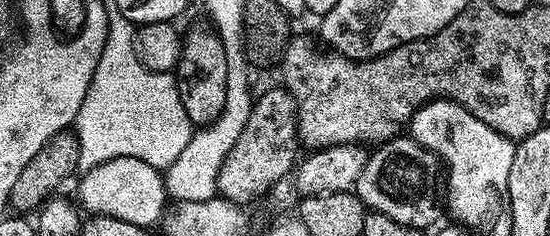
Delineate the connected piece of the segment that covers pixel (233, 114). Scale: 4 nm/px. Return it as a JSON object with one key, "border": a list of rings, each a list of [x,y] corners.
{"border":[[[241,62],[241,66],[227,66],[227,88],[225,89],[224,109],[212,121],[196,129],[187,142],[186,148],[173,161],[163,174],[166,193],[176,201],[206,200],[216,197],[217,178],[223,160],[239,140],[243,127],[253,107],[254,99],[249,94],[249,73],[251,68],[248,62]]]}

